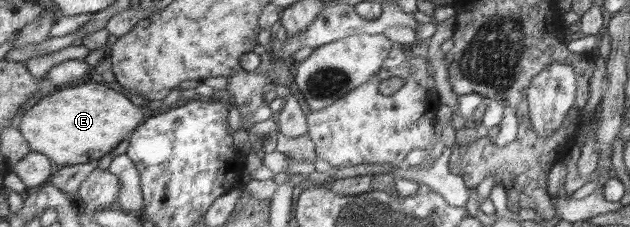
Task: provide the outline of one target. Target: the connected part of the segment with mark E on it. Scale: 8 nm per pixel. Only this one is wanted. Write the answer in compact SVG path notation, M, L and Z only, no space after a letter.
M95 77L57 88L54 94L39 96L32 101L20 114L18 130L25 136L32 152L46 155L54 164L74 166L74 164L88 164L100 160L112 152L124 138L130 136L136 126L144 122L144 114L140 103L132 104L124 94L116 92L116 88L108 88L108 84Z

